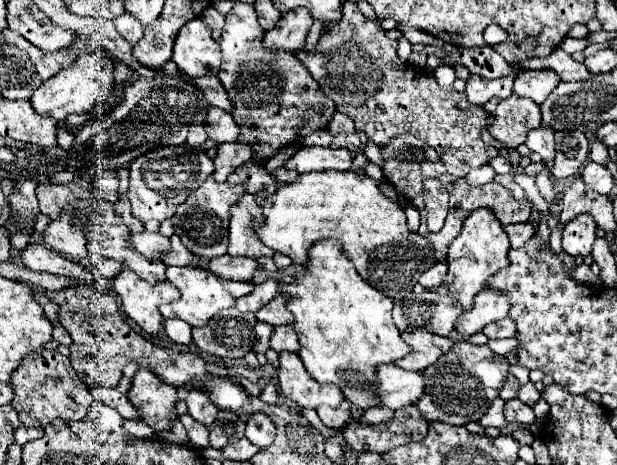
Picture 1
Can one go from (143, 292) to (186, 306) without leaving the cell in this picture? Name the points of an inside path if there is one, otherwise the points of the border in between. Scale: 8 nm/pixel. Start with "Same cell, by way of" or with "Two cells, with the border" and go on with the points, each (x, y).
Two cells, with the border (164, 320), (159, 307), (164, 304), (177, 302), (181, 298), (181, 292), (177, 289), (177, 286), (166, 278)

